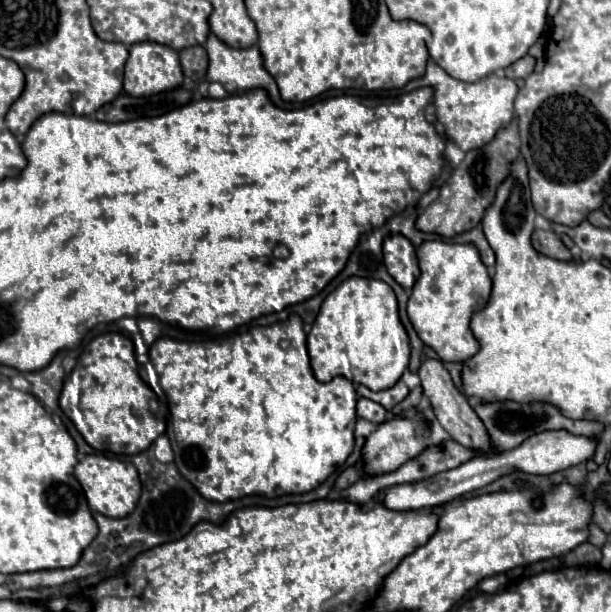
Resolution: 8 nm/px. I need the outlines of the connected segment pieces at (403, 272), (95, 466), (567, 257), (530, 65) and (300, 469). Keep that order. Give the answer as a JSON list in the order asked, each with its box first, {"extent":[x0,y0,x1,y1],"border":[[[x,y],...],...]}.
[{"extent":[384,236,420,290],"border":[[[388,236],[384,240],[384,264],[388,268],[388,274],[404,290],[410,290],[420,276],[416,250],[404,236]]]},{"extent":[74,454,142,518],"border":[[[100,454],[84,456],[82,460],[78,460],[78,464],[74,468],[74,476],[78,478],[78,482],[86,494],[88,506],[104,516],[124,518],[134,510],[134,506],[140,498],[142,486],[140,486],[140,478],[138,478],[134,464],[126,464],[118,458],[106,458]]]},{"extent":[532,230,572,262],"border":[[[534,230],[532,234],[532,246],[554,260],[562,260],[562,262],[570,262],[572,254],[570,250],[562,244],[562,240],[552,232],[552,230]]]},{"extent":[506,54,536,80],"border":[[[526,54],[524,58],[520,58],[518,62],[514,62],[512,66],[506,68],[506,76],[512,78],[512,80],[516,80],[516,78],[526,78],[528,74],[532,74],[534,66],[536,66],[536,58],[532,58],[530,54]]]},{"extent":[142,314,358,502],"border":[[[292,314],[288,318],[288,324],[278,322],[274,326],[256,326],[256,328],[250,328],[244,332],[226,334],[226,336],[206,340],[206,342],[178,342],[178,340],[170,340],[170,338],[160,338],[150,346],[148,356],[149,361],[143,365],[142,376],[144,382],[152,388],[158,399],[167,403],[169,407],[170,419],[168,419],[165,434],[170,442],[180,446],[178,458],[174,458],[174,464],[176,464],[178,472],[184,478],[188,478],[206,500],[228,502],[228,500],[244,498],[250,494],[264,494],[264,496],[276,498],[282,494],[310,492],[316,486],[320,486],[338,466],[342,466],[354,448],[354,424],[357,420],[356,404],[358,400],[354,384],[350,380],[346,380],[344,376],[336,376],[328,384],[318,382],[314,378],[314,374],[310,370],[310,362],[308,362],[306,334],[302,330],[302,320],[296,314]]]}]

